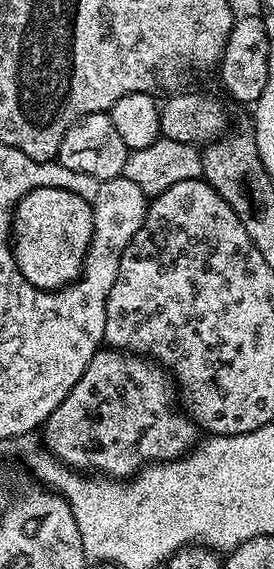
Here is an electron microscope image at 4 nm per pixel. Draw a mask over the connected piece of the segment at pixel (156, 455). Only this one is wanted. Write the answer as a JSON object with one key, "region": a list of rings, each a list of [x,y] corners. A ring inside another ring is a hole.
{"region":[[[107,346],[101,347],[94,358],[90,358],[86,374],[78,378],[74,390],[70,390],[54,414],[50,414],[42,426],[42,433],[48,451],[61,463],[81,474],[99,474],[119,481],[133,477],[149,462],[176,460],[186,456],[198,444],[198,429],[192,423],[192,417],[178,407],[169,373],[147,356]]]}

